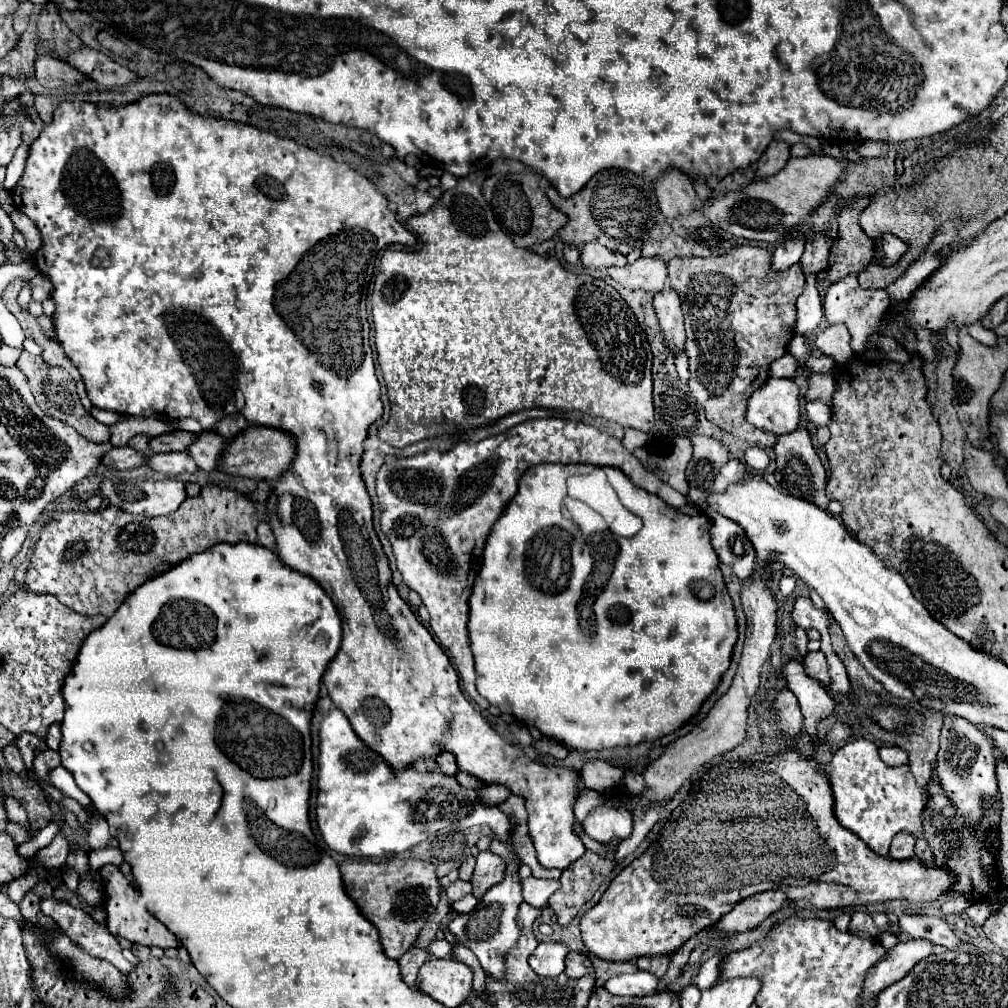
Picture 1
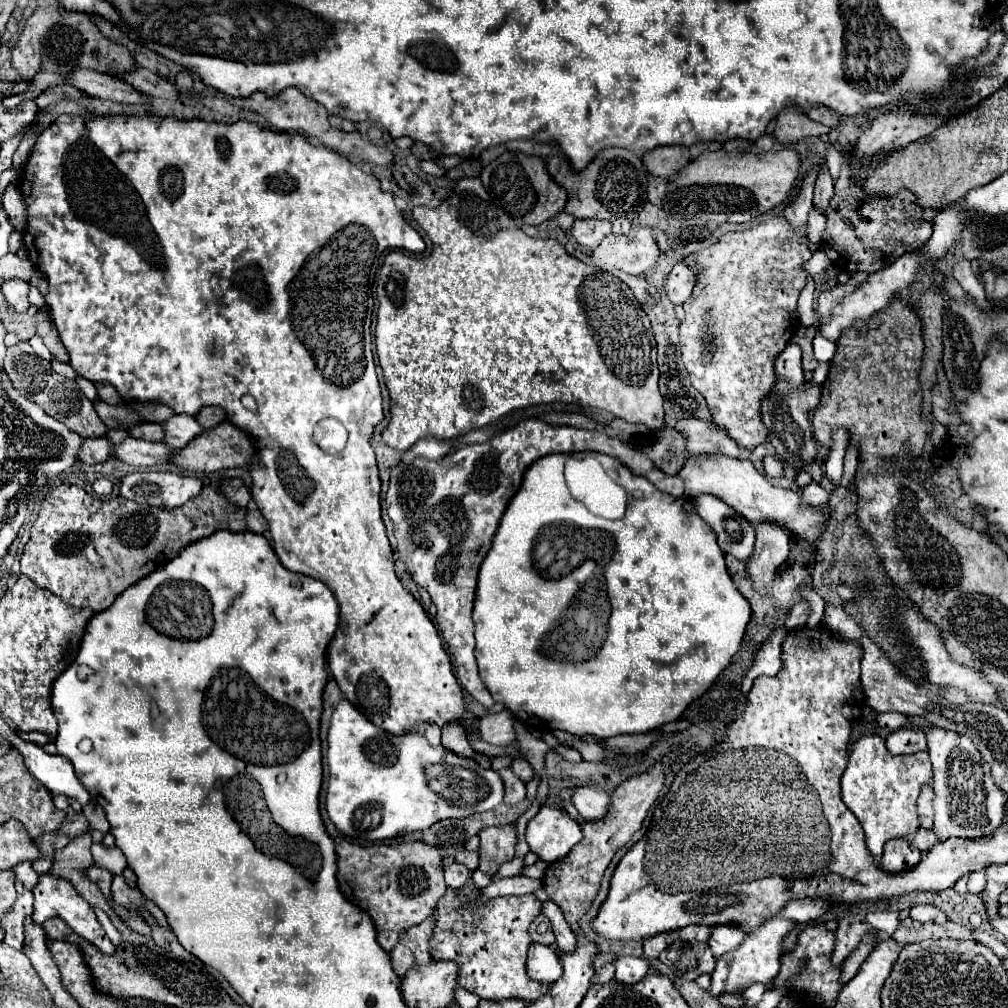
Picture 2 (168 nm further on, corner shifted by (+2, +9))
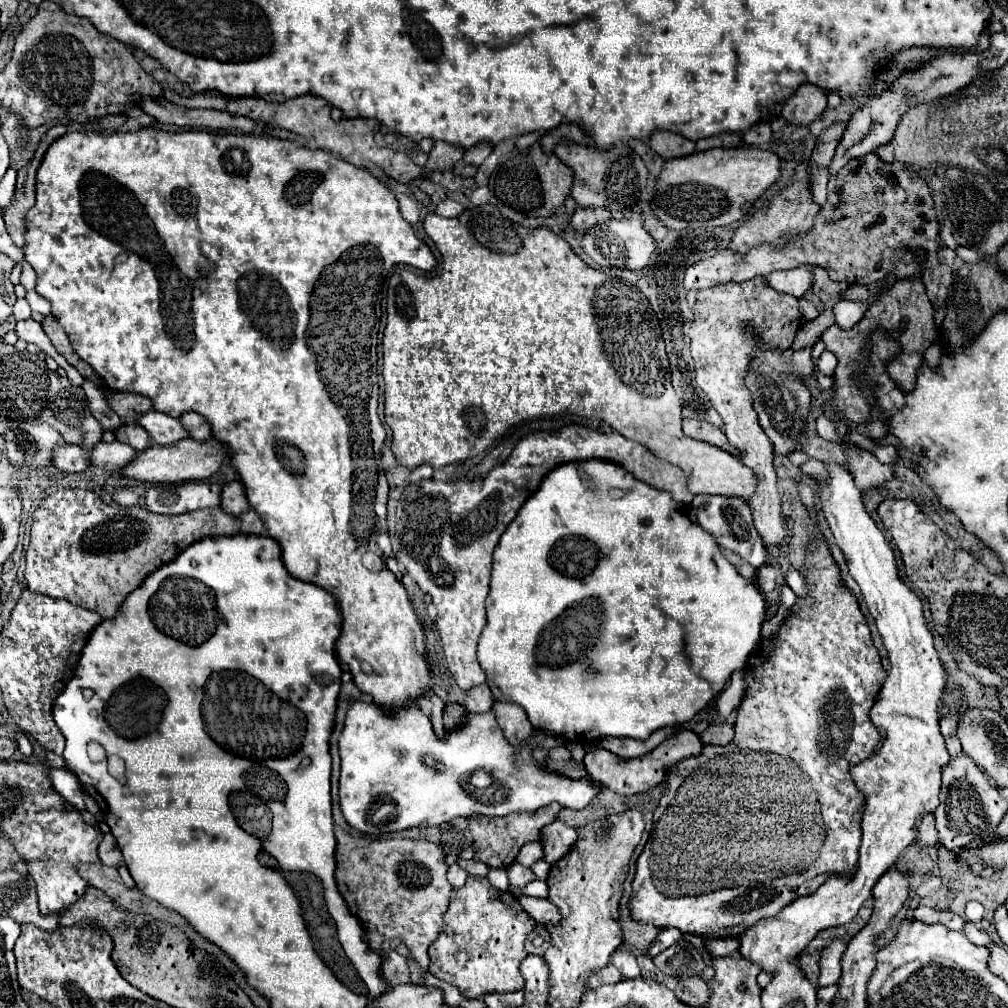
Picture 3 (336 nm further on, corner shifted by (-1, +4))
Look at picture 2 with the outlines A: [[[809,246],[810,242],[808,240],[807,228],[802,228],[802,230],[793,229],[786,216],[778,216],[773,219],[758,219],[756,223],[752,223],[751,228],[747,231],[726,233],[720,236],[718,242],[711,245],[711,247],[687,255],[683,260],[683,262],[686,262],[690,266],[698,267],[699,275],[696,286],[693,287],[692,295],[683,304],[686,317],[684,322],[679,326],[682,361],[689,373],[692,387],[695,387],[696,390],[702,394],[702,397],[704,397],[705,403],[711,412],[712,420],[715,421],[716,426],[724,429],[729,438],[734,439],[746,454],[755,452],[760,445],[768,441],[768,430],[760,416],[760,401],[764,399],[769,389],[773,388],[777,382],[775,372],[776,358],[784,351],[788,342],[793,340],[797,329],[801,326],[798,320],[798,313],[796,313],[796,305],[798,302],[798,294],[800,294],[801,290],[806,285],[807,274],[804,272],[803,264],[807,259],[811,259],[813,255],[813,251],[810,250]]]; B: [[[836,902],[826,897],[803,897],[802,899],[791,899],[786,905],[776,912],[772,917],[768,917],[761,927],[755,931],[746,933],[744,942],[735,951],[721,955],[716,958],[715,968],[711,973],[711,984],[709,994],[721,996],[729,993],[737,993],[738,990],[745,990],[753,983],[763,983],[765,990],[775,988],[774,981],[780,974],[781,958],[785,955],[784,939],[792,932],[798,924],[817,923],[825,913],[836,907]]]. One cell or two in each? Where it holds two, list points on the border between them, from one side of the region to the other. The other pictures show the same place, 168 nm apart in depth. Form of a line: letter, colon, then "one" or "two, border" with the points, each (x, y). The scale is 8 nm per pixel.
A: one
B: one

